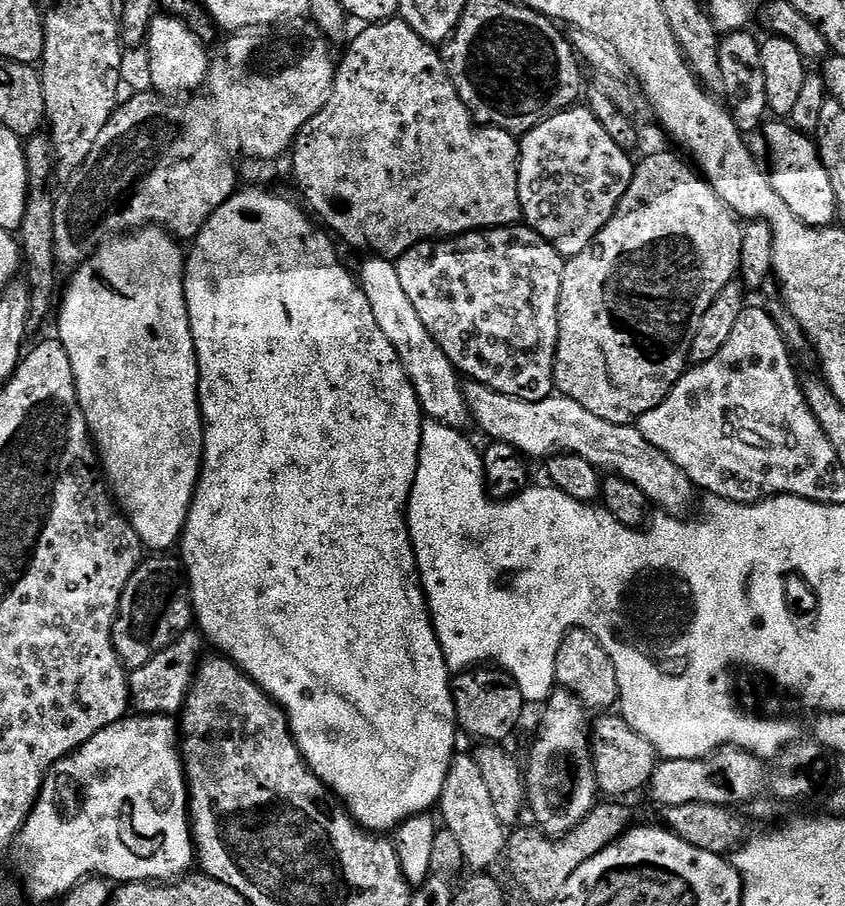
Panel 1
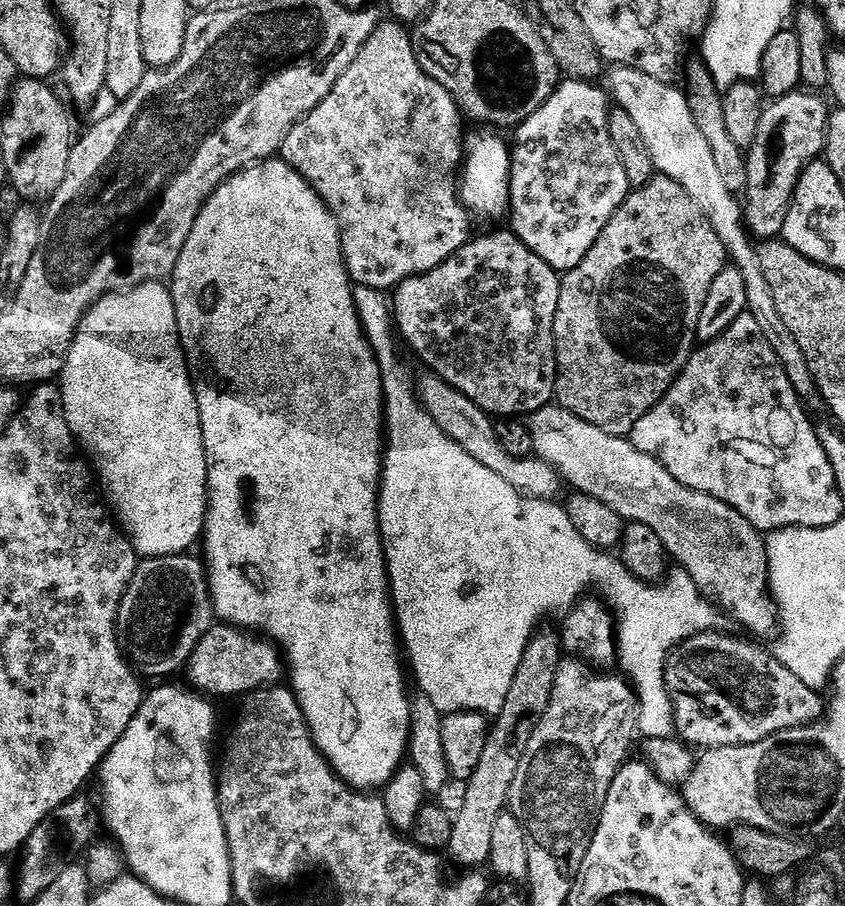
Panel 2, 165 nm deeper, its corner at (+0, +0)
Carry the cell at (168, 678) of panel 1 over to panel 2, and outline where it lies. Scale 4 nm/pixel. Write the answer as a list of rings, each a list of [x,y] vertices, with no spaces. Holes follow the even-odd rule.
[[[216,622],[210,630],[206,630],[206,634],[202,634],[202,642],[198,642],[194,654],[188,659],[187,672],[187,683],[205,697],[244,698],[260,688],[279,685],[283,681],[280,679],[286,676],[286,661],[279,647],[263,635],[237,628],[234,624]]]

